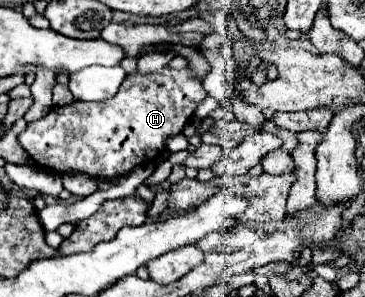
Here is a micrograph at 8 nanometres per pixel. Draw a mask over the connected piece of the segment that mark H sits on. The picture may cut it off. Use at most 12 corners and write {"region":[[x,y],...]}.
{"region":[[194,68],[130,74],[18,144],[52,172],[126,176],[208,98]]}

